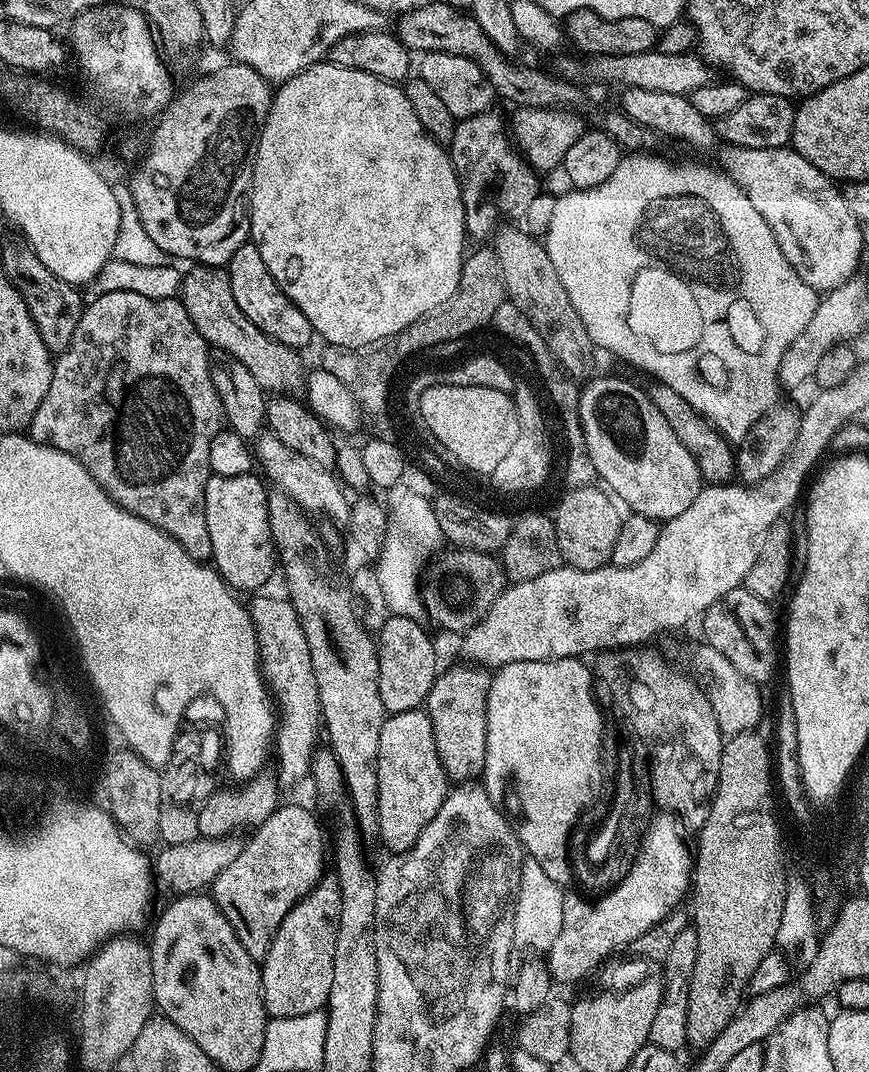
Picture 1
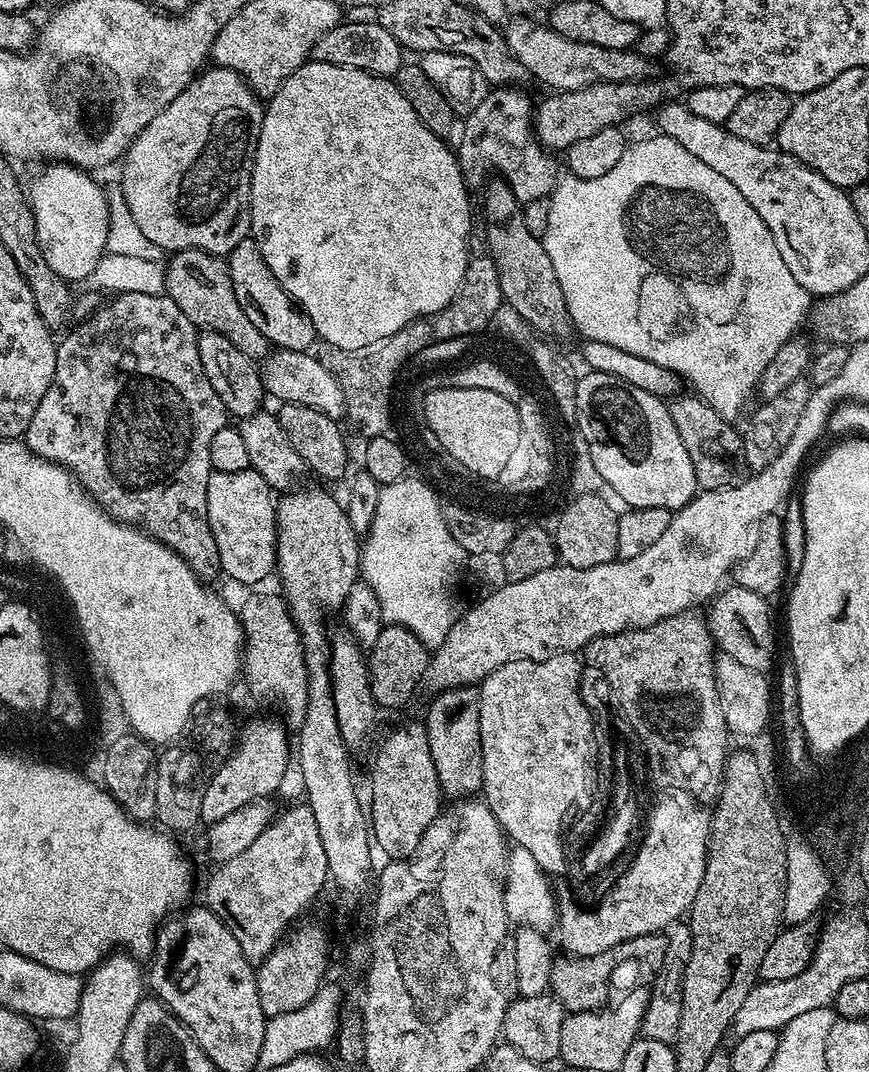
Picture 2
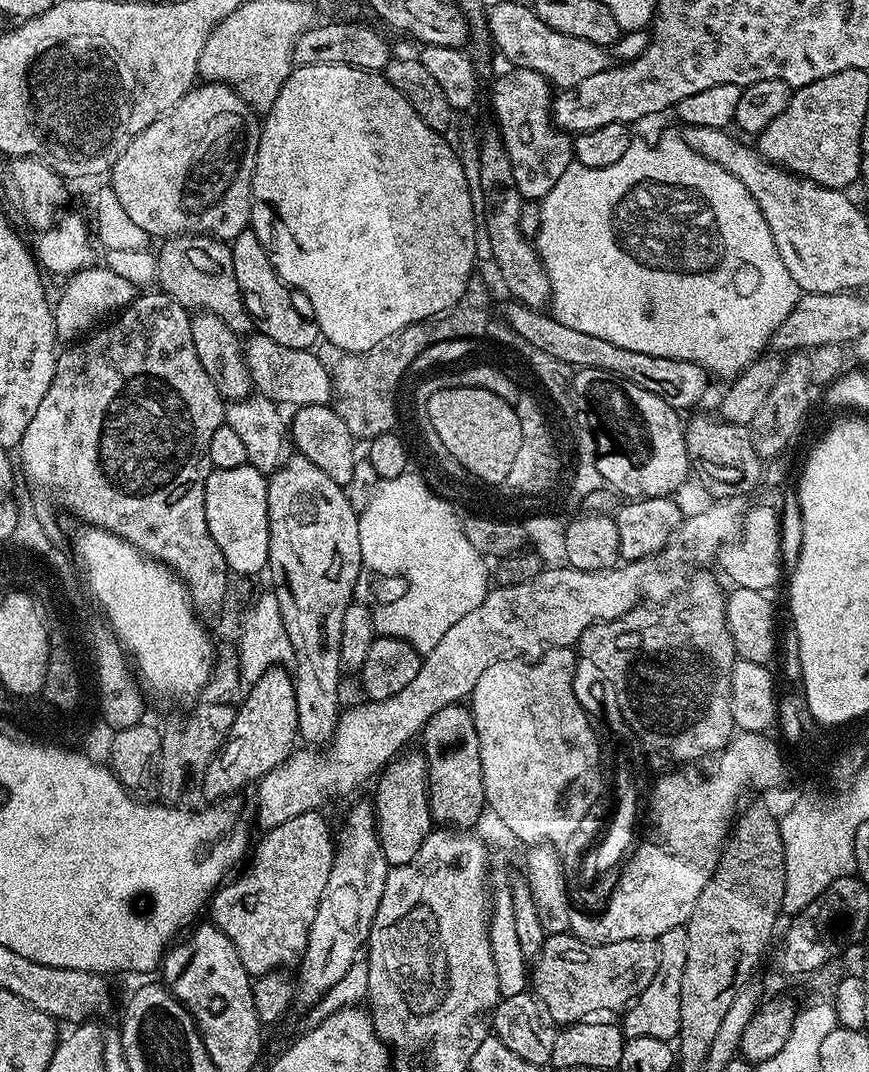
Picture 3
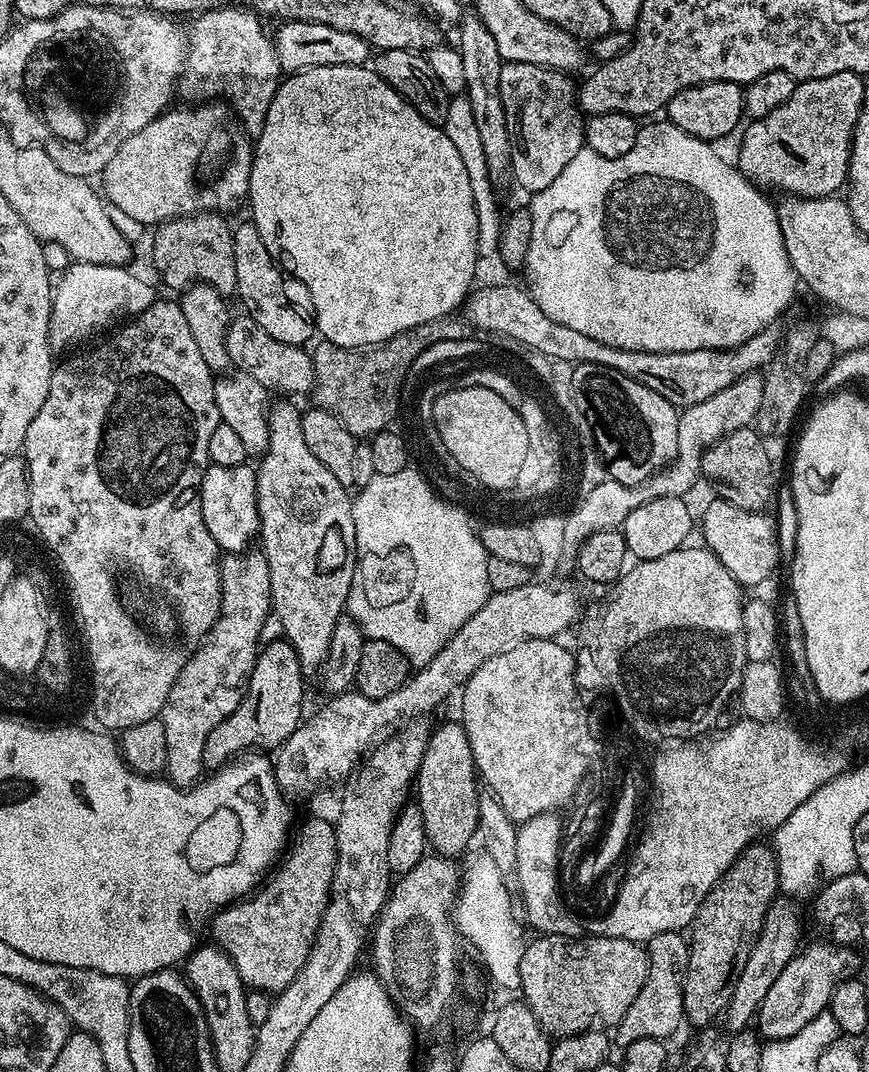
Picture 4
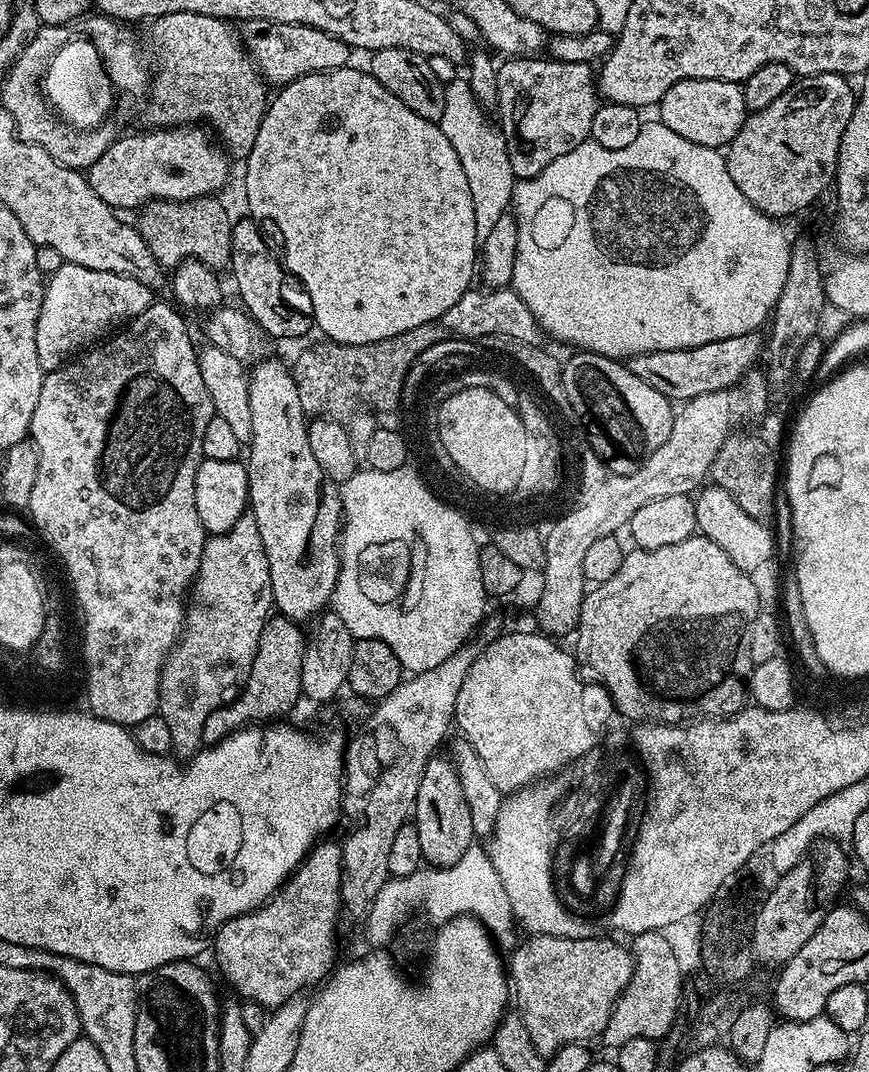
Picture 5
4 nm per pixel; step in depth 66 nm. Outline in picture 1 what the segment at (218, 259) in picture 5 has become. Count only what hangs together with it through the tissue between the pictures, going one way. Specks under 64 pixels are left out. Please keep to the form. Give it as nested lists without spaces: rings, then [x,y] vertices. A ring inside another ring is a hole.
[[[196,266],[193,272],[183,277],[178,299],[184,305],[186,314],[198,326],[198,334],[213,349],[221,348],[225,357],[242,362],[250,374],[268,394],[296,394],[306,384],[306,367],[300,361],[301,353],[295,348],[282,346],[282,342],[272,340],[234,302],[234,290],[230,290],[227,271],[223,267],[206,268]]]

